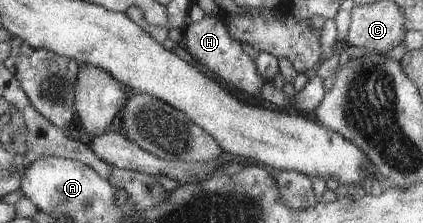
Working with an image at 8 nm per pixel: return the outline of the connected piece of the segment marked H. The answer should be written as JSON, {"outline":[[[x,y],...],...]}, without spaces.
{"outline":[[[205,16],[199,22],[187,22],[185,25],[185,48],[191,56],[207,69],[217,74],[235,88],[242,90],[249,96],[257,96],[261,92],[261,86],[265,84],[263,76],[257,72],[256,60],[241,47],[241,42],[229,31],[229,28],[221,21],[219,16]]]}

